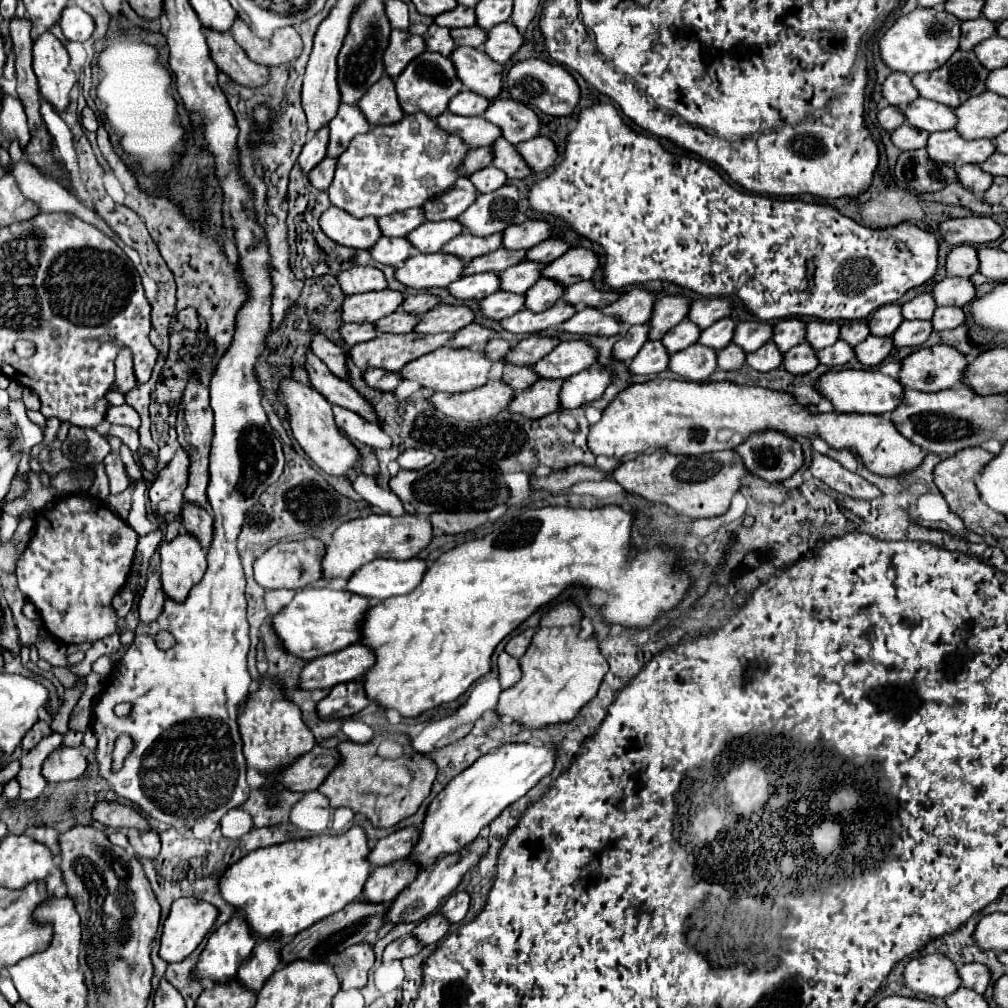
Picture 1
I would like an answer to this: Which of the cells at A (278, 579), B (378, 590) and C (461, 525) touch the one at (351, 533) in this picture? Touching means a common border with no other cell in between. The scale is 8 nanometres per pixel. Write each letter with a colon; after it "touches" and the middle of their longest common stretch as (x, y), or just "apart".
A: touches (322, 558)
B: touches (383, 558)
C: touches (431, 524)

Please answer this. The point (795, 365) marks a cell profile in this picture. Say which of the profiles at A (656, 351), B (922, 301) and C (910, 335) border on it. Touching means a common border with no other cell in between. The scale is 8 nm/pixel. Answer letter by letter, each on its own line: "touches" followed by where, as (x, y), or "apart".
A: apart
B: apart
C: apart

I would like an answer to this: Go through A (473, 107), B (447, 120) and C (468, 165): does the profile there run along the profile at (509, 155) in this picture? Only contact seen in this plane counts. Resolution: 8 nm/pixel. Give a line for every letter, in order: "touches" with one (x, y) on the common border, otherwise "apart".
A: apart
B: touches (495, 139)
C: touches (492, 154)

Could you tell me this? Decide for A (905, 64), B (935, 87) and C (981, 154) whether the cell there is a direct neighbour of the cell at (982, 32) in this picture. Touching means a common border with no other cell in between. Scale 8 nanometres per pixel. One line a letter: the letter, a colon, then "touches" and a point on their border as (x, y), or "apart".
A: touches (960, 34)
B: touches (965, 50)
C: apart

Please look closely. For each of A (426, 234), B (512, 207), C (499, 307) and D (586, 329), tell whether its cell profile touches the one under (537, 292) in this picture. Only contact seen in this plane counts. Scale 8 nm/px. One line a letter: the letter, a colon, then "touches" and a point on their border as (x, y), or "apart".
A: apart
B: apart
C: touches (524, 301)
D: apart

